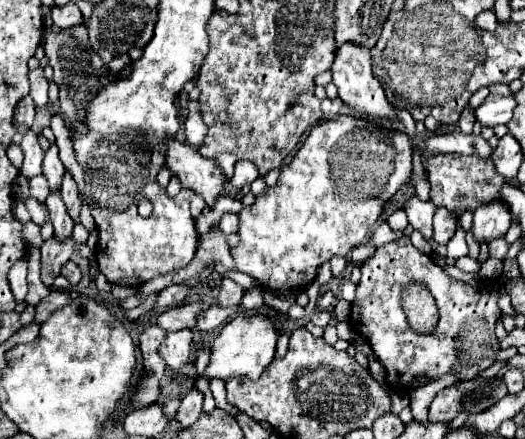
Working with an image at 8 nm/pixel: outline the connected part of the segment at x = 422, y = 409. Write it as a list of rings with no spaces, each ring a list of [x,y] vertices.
[[[456,373],[452,375],[442,375],[442,377],[436,377],[432,379],[430,383],[426,383],[424,387],[418,387],[412,391],[410,395],[410,407],[412,407],[412,415],[416,421],[426,421],[428,419],[428,407],[432,403],[432,397],[442,389],[442,387],[448,387],[448,385],[454,385],[458,383],[460,379],[456,377]]]

